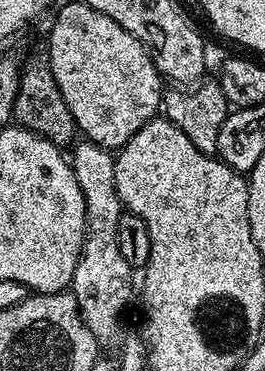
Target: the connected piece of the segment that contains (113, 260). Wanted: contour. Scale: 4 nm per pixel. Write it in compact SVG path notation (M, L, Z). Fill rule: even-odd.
M83 139L71 151L71 170L75 173L77 187L81 187L81 195L87 204L87 237L83 241L83 250L69 289L77 299L77 307L83 316L85 327L89 327L96 341L106 343L118 335L123 308L131 297L133 266L125 259L125 255L121 255L121 247L117 247L117 223L125 210L117 195L112 150L103 149Z

